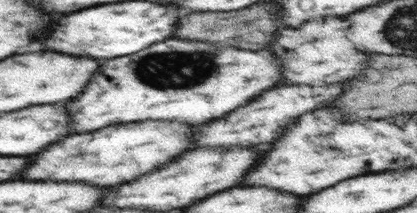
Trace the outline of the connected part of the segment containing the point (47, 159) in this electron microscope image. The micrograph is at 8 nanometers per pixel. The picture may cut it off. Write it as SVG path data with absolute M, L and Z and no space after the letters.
M146 121L134 125L116 125L84 135L70 135L46 149L30 155L30 165L22 171L20 179L30 181L78 181L88 185L120 185L146 175L166 161L176 159L186 149L192 149L192 131L199 125L186 125L176 121Z

